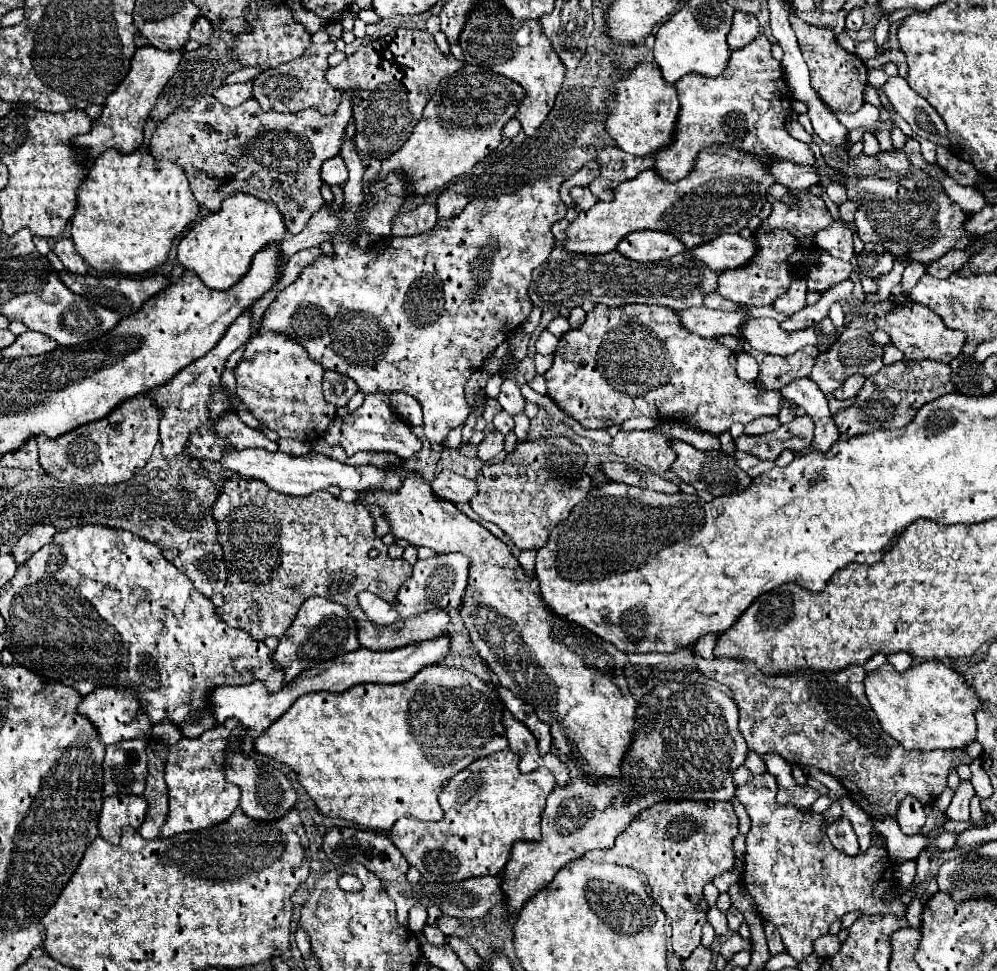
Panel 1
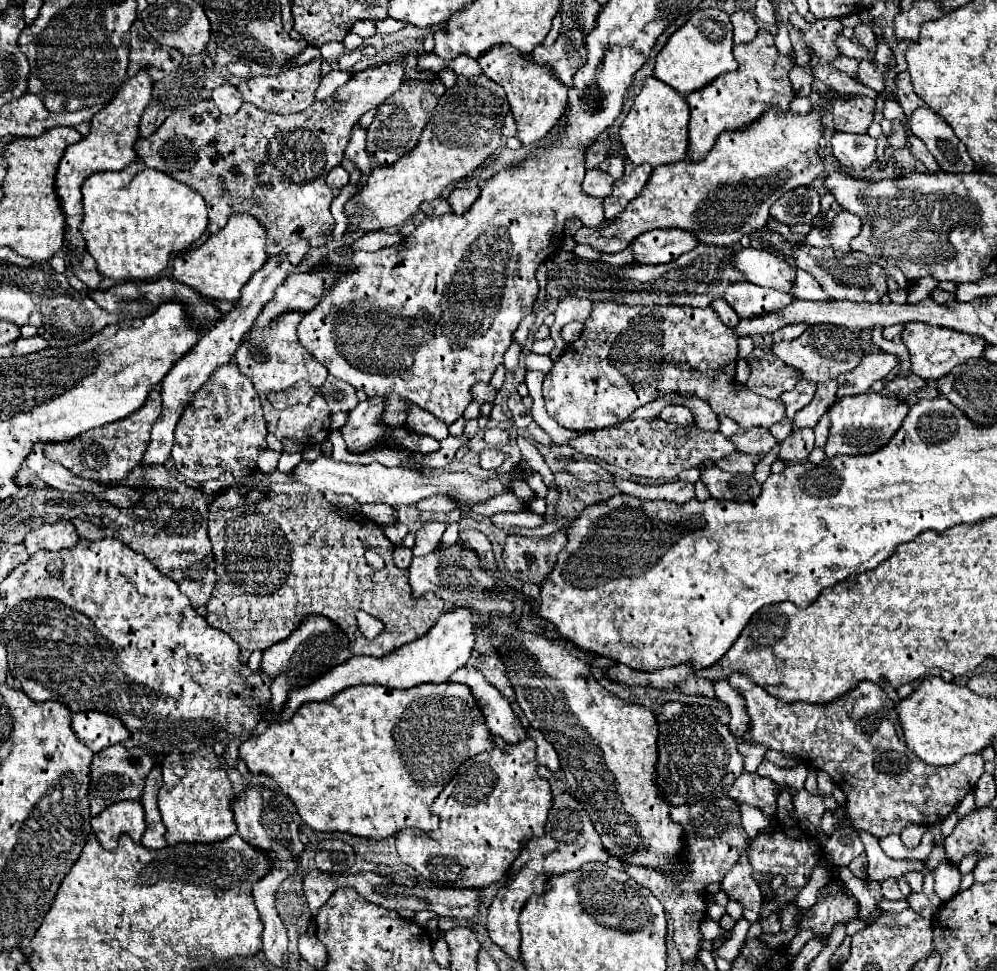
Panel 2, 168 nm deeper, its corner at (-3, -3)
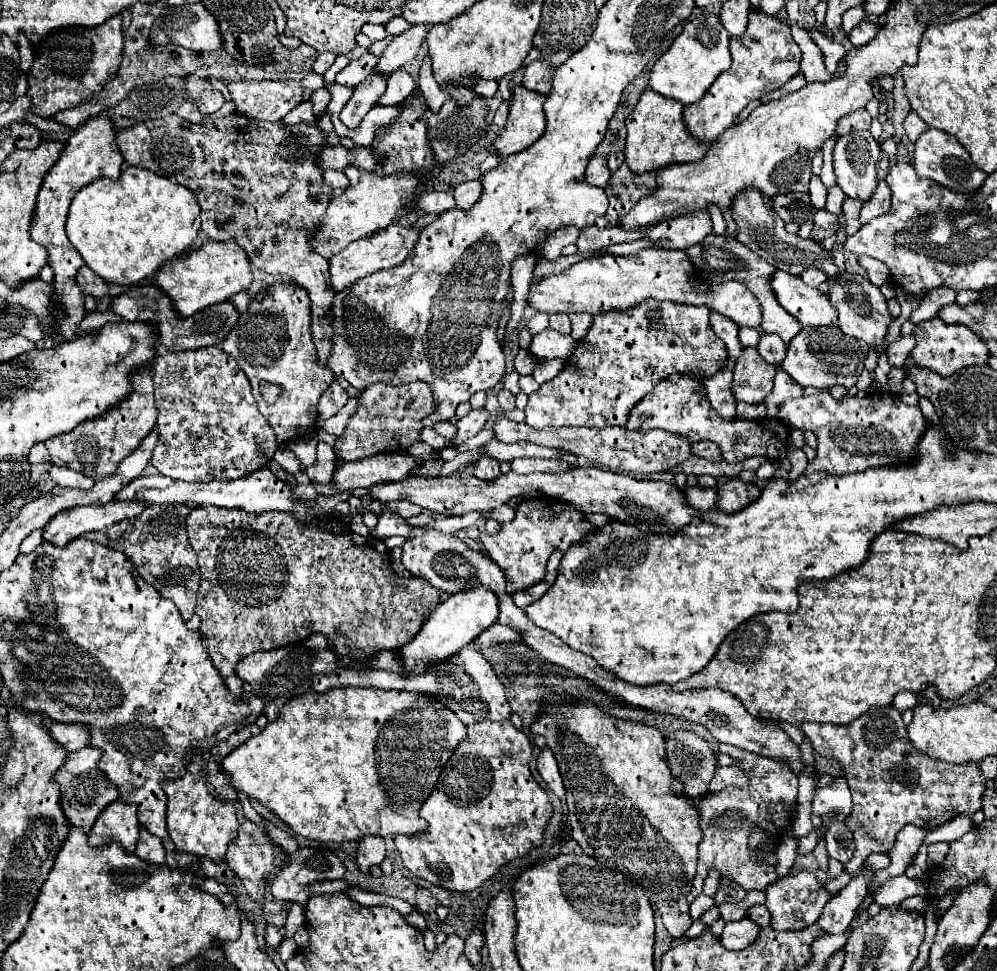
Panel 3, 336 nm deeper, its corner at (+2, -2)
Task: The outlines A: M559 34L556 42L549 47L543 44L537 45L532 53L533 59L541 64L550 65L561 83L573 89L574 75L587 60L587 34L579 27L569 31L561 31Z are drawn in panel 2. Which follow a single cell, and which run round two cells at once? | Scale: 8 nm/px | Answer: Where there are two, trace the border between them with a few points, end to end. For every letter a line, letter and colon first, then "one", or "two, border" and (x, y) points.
A: one

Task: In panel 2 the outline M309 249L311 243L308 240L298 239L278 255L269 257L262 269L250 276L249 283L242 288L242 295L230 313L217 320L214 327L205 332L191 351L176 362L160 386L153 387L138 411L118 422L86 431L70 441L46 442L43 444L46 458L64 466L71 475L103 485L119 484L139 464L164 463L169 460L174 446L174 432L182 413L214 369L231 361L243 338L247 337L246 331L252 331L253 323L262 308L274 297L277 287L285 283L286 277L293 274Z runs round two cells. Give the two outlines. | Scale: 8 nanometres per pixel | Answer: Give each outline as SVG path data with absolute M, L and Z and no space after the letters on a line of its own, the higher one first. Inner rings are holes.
M298 239L296 243L291 243L278 255L269 257L262 269L255 271L254 275L250 276L249 283L246 283L242 288L242 295L235 302L235 306L230 313L217 320L214 327L205 332L200 341L191 348L191 351L187 352L186 356L181 357L176 365L168 371L166 378L160 384L163 403L162 412L160 412L160 417L152 427L151 440L141 464L164 463L164 461L170 459L170 453L174 446L174 432L182 413L194 399L194 395L196 395L199 388L210 378L210 374L214 372L214 369L231 361L243 338L247 337L246 331L248 329L249 333L252 331L253 323L260 315L262 308L274 297L277 287L285 283L286 277L293 274L301 259L309 252L309 249L311 249L311 243L308 240Z
M160 386L153 387L146 402L134 414L118 422L98 427L85 434L78 435L66 442L46 442L43 452L47 459L64 466L71 475L82 479L91 479L103 485L119 484L138 467L145 457L151 440L154 423L162 412Z

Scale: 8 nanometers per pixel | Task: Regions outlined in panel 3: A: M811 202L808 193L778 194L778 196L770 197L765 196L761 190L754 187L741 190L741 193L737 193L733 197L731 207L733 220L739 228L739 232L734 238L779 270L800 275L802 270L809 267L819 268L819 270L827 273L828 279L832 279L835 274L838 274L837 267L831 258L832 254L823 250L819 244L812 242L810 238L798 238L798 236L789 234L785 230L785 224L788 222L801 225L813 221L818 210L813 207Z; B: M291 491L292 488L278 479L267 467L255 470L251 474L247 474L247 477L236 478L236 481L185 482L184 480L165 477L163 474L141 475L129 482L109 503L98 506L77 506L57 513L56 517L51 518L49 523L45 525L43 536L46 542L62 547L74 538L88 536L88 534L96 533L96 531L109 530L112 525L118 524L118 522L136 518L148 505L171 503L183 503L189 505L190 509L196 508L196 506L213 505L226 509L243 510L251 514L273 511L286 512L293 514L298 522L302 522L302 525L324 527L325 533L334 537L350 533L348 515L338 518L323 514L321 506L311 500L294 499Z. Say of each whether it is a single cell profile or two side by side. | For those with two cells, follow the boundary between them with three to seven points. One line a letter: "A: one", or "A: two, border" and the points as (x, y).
A: two, border (772, 197), (774, 212), (785, 223)
B: two, border (115, 499), (143, 499), (148, 504)

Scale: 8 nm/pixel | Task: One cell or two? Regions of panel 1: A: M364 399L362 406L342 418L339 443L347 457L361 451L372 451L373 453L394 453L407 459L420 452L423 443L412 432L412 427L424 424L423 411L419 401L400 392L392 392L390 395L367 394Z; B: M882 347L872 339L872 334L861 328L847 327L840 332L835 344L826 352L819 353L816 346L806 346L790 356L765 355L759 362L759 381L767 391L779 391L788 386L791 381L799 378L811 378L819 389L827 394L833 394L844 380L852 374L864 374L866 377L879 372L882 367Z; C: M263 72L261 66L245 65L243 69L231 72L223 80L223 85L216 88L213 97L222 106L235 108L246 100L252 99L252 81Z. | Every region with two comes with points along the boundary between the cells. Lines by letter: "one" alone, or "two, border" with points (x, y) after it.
A: two, border (389, 395), (391, 409), (411, 427)
B: two, border (819, 353), (813, 365), (808, 376)
C: two, border (251, 81), (237, 83), (223, 85)

